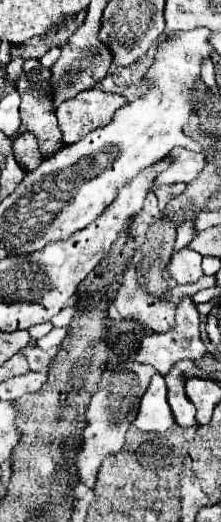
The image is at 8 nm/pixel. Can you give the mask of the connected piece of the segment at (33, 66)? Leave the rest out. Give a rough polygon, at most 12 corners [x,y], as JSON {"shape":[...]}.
{"shape":[[28,59],[16,81],[20,119],[42,155],[64,147],[51,71]]}

